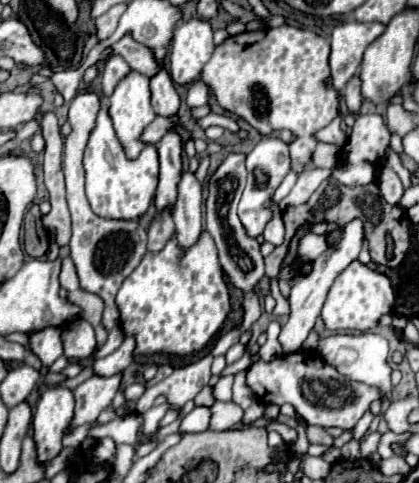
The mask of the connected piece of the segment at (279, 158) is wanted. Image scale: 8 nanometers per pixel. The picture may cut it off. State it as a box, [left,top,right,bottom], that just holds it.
[238,138,290,238]

